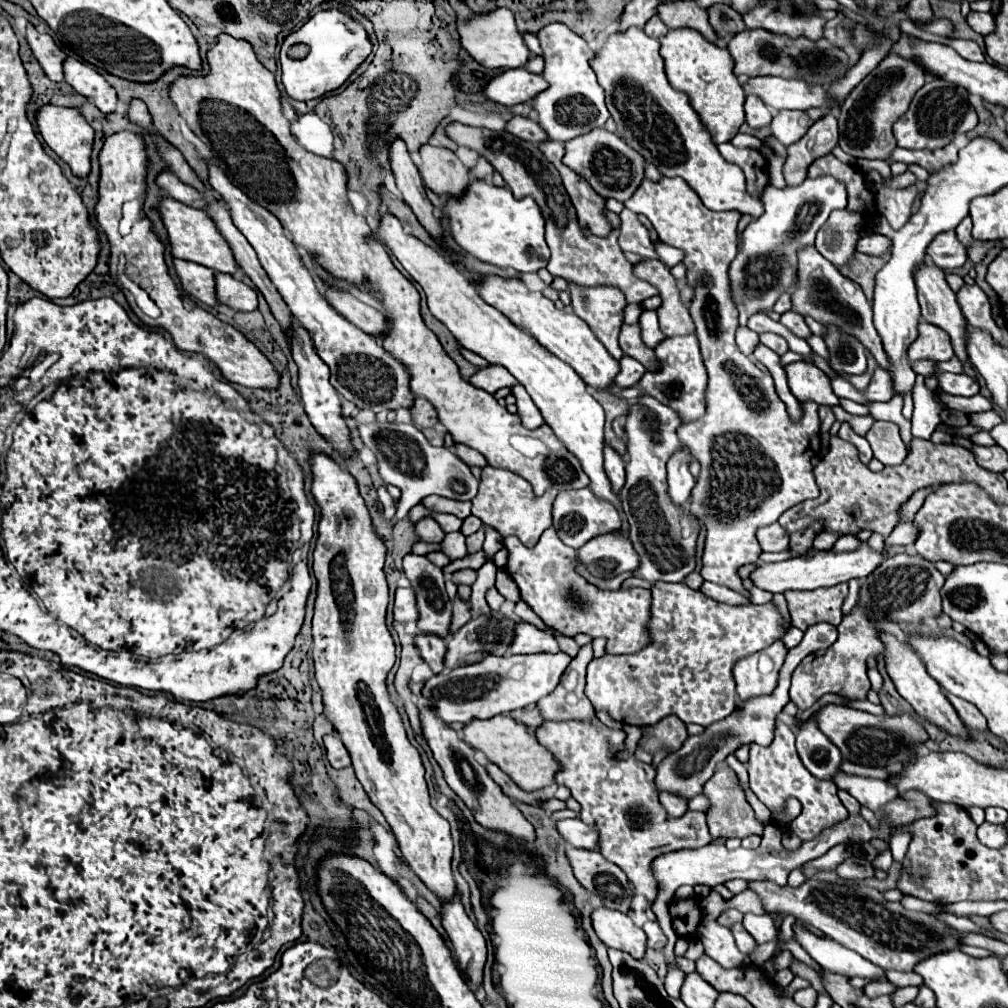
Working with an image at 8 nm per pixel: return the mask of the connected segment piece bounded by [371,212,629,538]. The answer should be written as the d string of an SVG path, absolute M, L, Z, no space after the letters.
M391 212L379 214L379 222L377 222L377 228L371 232L371 238L383 242L391 250L391 254L401 262L401 266L409 272L409 276L421 284L421 288L427 296L427 306L429 306L431 314L449 328L449 332L457 338L457 342L461 346L483 356L491 364L505 366L517 378L517 382L525 386L525 390L529 392L533 402L539 406L545 422L549 422L553 434L581 462L585 474L591 480L589 482L591 492L597 498L611 502L619 510L625 526L615 530L613 534L627 538L629 524L627 524L627 518L621 510L619 494L613 492L613 486L611 486L607 472L605 472L605 466L603 466L605 464L605 460L603 460L605 412L603 412L601 404L587 392L587 386L581 380L581 376L577 376L577 372L573 372L573 368L569 368L569 364L565 364L563 360L559 360L557 356L547 352L529 332L525 332L523 328L513 324L503 312L499 312L497 308L493 308L485 300L481 300L475 286L471 286L471 282L455 268L453 262L445 260L437 250L423 244L413 234L407 234L403 230L399 218L393 216Z

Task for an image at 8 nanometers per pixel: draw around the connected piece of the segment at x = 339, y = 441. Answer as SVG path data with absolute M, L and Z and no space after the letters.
M293 320L293 328L289 328L285 332L285 340L287 340L291 356L293 356L295 364L297 364L297 368L299 368L299 372L297 372L297 384L299 384L303 406L305 406L305 412L307 412L311 424L317 428L319 434L323 434L333 444L335 450L339 450L339 454L349 456L353 452L353 446L349 442L349 430L347 430L345 420L341 416L339 394L335 392L335 388L329 382L329 366L317 356L309 332L303 326L299 326L297 320Z

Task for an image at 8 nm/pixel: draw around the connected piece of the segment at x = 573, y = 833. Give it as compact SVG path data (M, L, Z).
M581 818L559 820L557 832L575 848L589 848L597 850L597 830L589 828Z

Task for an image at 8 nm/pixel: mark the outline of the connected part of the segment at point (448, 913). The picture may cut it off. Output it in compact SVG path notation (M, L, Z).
M459 892L453 904L443 904L443 926L459 960L459 970L477 986L483 988L483 966L487 962L487 944L477 926L465 914Z

